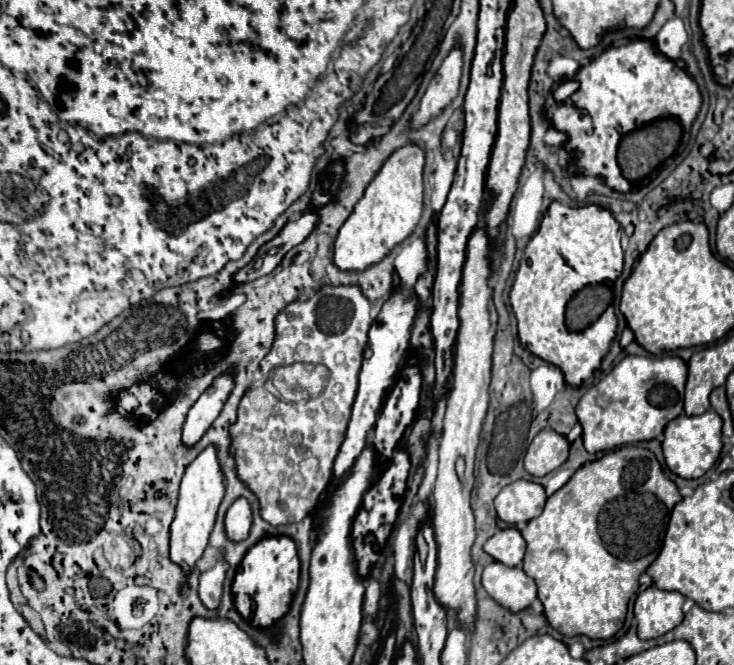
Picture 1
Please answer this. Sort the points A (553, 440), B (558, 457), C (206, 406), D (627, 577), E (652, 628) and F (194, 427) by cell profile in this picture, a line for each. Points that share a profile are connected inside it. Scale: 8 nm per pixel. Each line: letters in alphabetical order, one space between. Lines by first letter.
A B
C F
D
E

